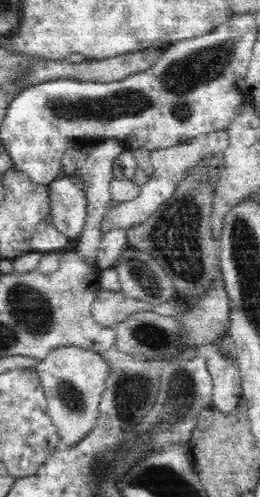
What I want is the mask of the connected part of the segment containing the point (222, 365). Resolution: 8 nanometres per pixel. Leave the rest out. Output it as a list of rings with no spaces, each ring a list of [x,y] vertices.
[[[218,354],[211,356],[207,363],[215,383],[212,406],[217,412],[228,416],[236,410],[239,404],[244,403],[238,365],[234,360],[224,359]]]

